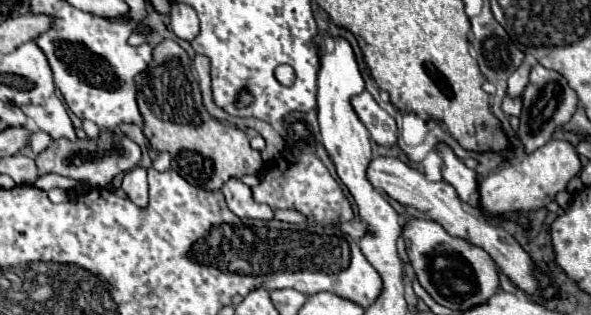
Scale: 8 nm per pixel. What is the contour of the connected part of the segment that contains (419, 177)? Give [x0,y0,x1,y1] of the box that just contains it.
[366,156,538,294]

